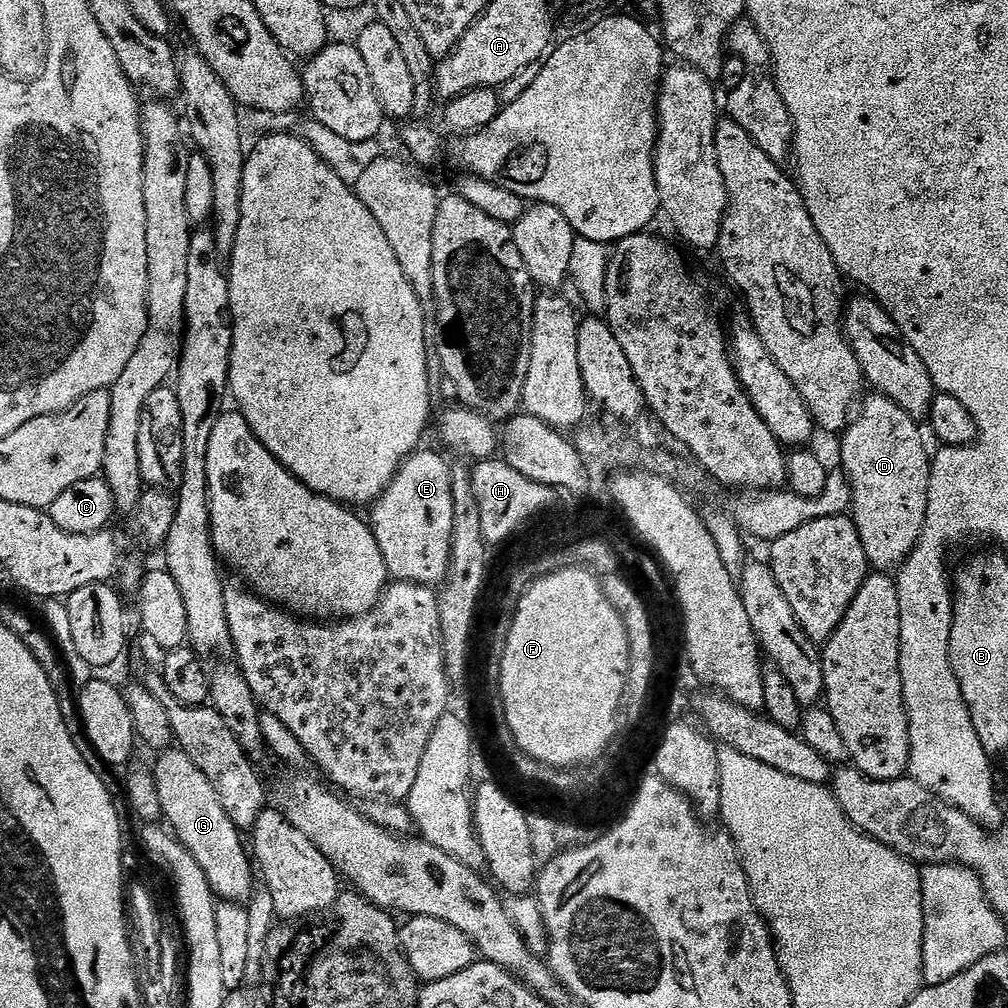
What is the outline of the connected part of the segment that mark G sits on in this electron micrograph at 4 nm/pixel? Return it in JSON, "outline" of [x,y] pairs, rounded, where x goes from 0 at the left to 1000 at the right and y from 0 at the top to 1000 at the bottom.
{"outline":[[[168,744],[158,747],[159,754],[153,761],[159,804],[166,820],[170,822],[176,833],[192,847],[192,855],[200,859],[200,867],[204,867],[204,875],[208,875],[210,884],[222,895],[242,895],[247,892],[252,882],[252,853],[244,840],[239,822],[228,815],[224,804],[220,804],[220,796],[216,796],[216,787],[204,768],[188,756],[184,746]]]}

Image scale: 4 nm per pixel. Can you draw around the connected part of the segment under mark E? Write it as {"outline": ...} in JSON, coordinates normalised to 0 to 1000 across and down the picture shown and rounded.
{"outline":[[[414,446],[398,460],[387,482],[376,496],[368,501],[367,523],[379,546],[379,554],[385,563],[385,570],[390,576],[402,575],[408,579],[433,581],[443,572],[444,559],[448,549],[450,530],[450,490],[448,489],[448,460],[440,457],[433,448]]]}

